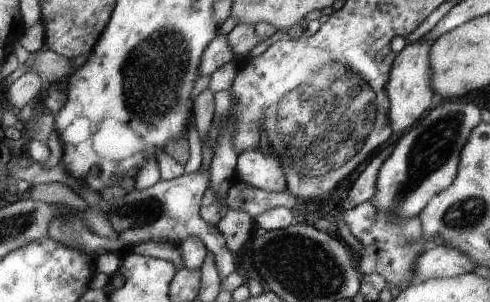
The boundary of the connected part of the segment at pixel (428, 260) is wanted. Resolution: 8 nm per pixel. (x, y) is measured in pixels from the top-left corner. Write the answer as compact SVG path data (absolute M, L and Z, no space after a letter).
M448 245L435 246L426 249L414 261L414 279L412 282L424 282L432 278L455 277L471 273L474 261L464 253L448 247Z

